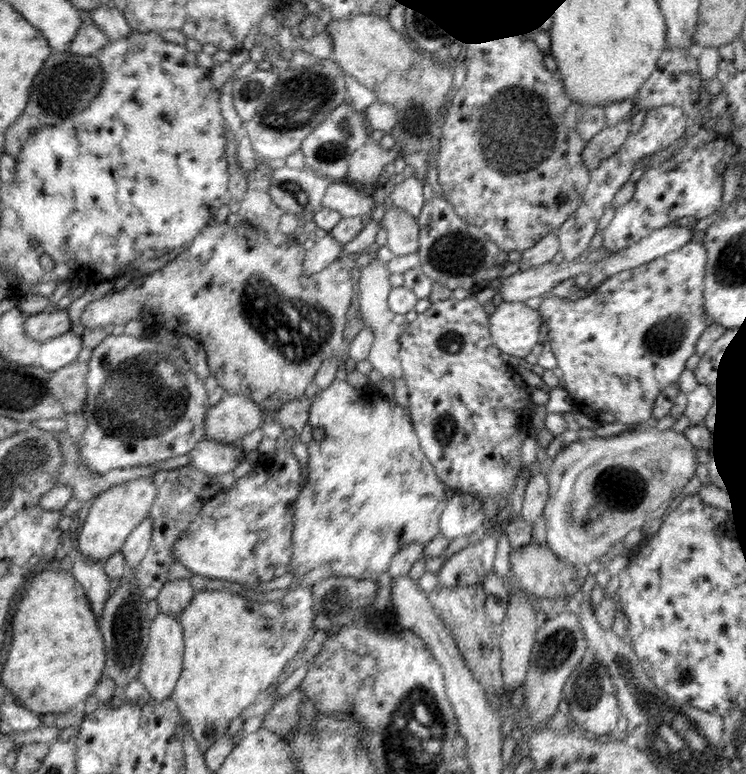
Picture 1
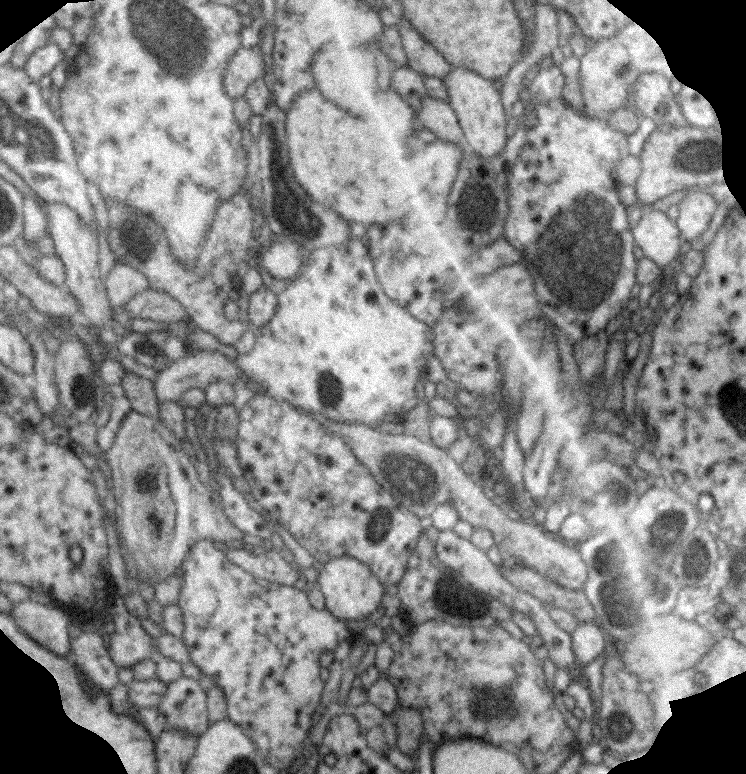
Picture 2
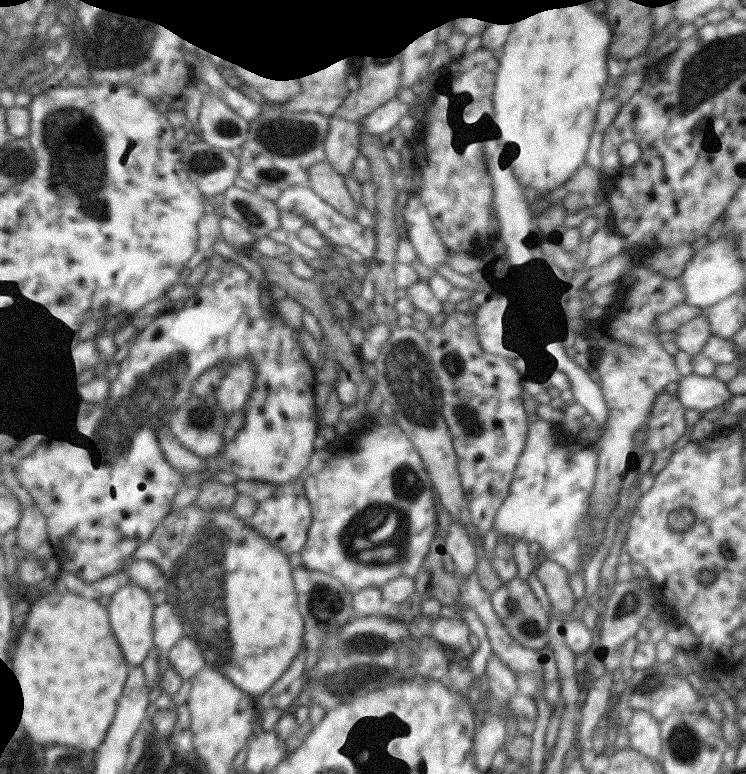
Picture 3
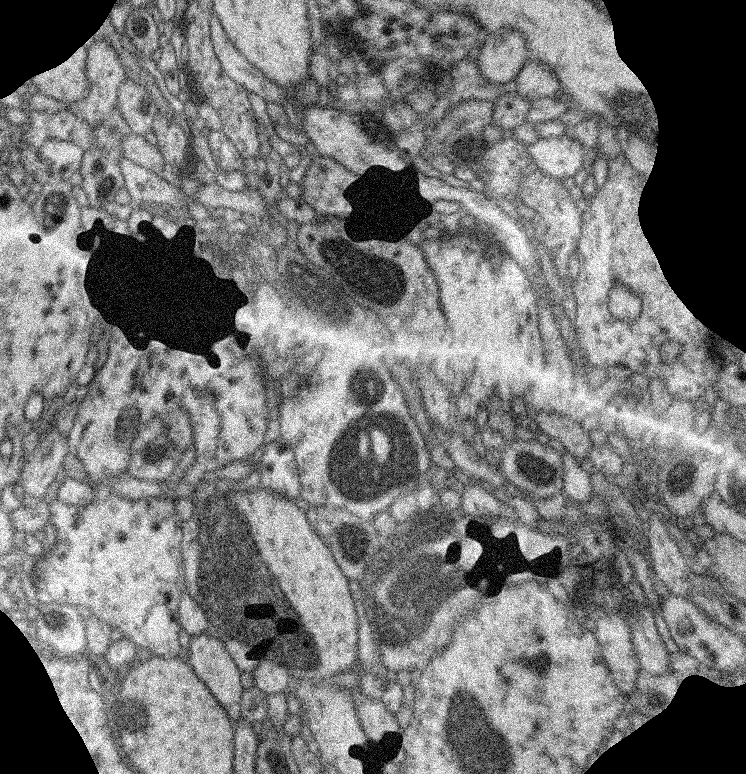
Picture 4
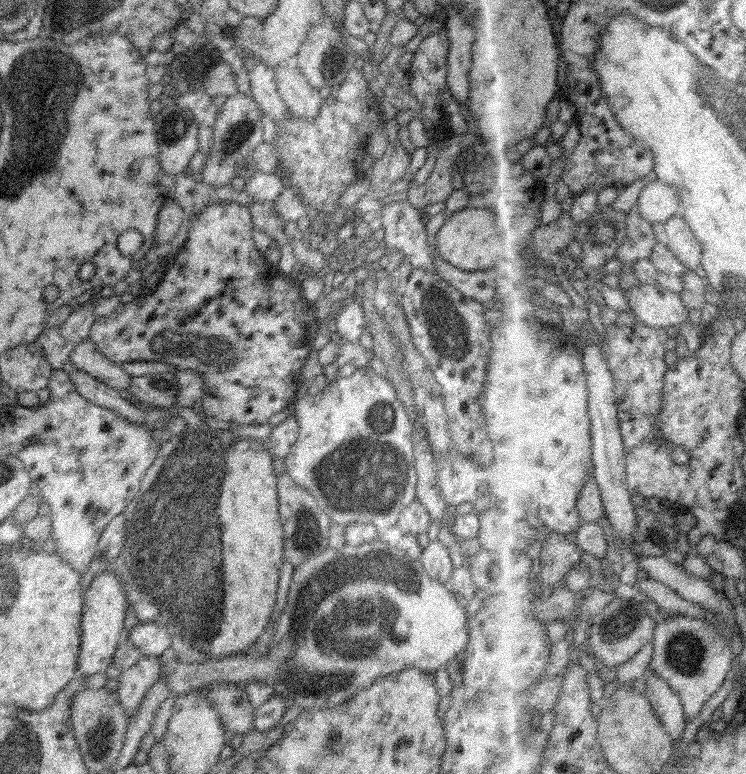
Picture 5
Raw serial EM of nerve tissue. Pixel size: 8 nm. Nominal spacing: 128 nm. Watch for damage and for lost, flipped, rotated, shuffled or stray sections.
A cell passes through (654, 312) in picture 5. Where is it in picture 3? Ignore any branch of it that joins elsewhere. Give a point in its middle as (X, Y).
(706, 394)

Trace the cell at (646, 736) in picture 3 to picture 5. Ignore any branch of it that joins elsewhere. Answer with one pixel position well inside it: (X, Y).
(666, 702)

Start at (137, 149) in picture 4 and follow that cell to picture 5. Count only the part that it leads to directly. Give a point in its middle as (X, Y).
(305, 102)

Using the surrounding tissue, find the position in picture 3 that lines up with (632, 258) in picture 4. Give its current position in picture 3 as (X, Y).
(707, 489)

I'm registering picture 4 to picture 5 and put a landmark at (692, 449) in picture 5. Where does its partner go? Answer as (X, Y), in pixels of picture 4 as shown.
(632, 295)

